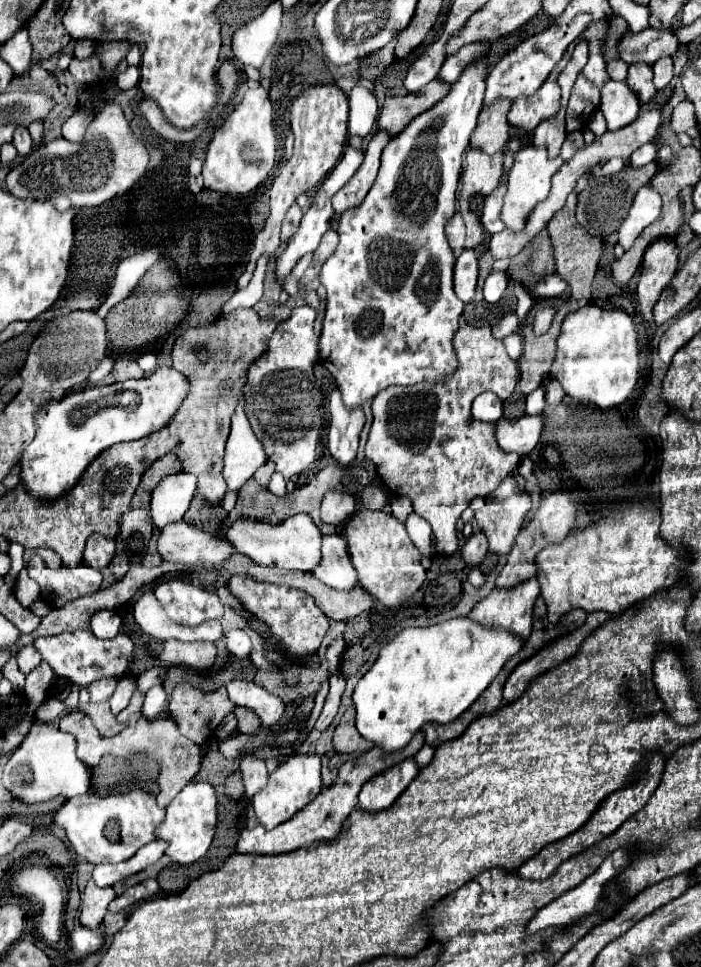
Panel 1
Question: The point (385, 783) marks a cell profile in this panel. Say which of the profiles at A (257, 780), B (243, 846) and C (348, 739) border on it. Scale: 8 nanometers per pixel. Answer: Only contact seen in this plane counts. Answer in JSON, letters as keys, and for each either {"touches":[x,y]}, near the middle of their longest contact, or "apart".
{"A":"apart","B":{"touches":[377,774]},"C":"apart"}

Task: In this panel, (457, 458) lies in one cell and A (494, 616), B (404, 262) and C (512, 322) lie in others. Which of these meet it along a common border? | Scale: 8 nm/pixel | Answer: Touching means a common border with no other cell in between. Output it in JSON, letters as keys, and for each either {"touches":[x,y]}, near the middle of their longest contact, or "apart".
{"A":"apart","B":{"touches":[455,355]},"C":{"touches":[494,335]}}

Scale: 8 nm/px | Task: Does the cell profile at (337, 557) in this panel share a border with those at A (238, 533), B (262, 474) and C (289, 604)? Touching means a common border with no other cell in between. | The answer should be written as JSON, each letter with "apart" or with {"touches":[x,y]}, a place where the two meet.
{"A":{"touches":[320,553]},"B":"apart","C":"apart"}

